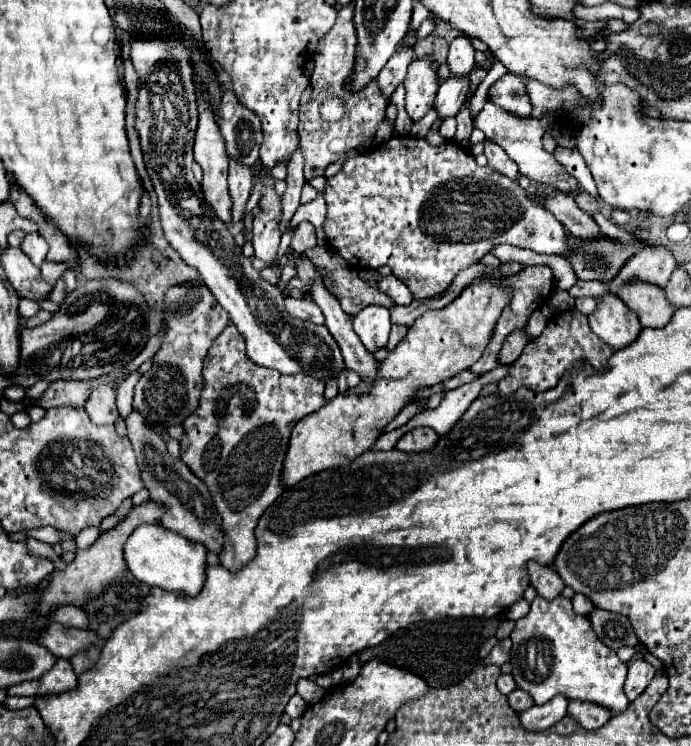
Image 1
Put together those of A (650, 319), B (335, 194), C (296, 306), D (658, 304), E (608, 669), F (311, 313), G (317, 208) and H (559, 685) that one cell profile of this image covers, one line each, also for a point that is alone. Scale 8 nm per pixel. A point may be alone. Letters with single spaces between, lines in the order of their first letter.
A D
B
C F
E H
G

